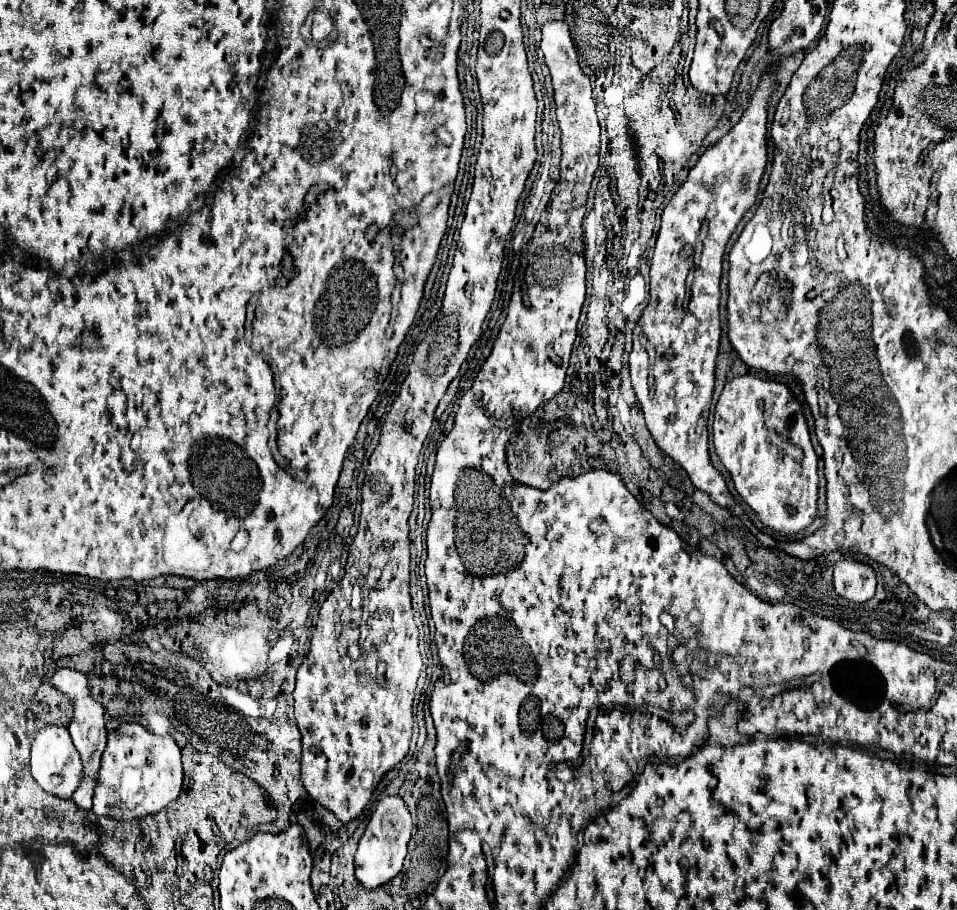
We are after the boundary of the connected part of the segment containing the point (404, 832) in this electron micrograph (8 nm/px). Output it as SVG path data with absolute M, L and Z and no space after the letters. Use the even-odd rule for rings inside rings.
M386 796L377 803L355 853L355 877L365 889L381 887L402 871L413 829L410 812L401 797Z

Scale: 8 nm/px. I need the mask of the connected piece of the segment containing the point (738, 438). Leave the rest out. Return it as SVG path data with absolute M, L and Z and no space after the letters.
M751 373L727 381L715 407L713 439L715 451L731 473L737 493L767 527L793 535L811 525L811 521L817 517L817 455L809 439L803 405L795 399L785 383L761 379Z

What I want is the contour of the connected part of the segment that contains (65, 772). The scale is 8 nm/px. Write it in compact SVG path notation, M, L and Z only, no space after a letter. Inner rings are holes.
M47 725L35 735L31 745L31 775L41 785L41 789L45 789L55 797L69 799L75 793L75 789L79 787L79 777L83 775L83 765L79 751L75 749L71 735L67 733L65 727Z

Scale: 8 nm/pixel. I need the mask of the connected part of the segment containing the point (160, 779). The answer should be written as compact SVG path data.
M121 723L115 731L107 735L107 747L101 755L99 781L93 795L93 813L121 821L131 821L157 813L179 797L181 783L183 783L183 765L181 765L181 751L175 739L171 735L149 733L139 723Z

